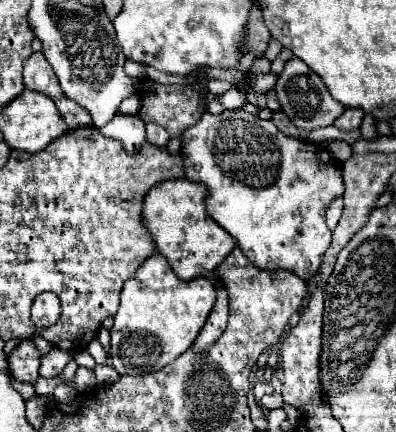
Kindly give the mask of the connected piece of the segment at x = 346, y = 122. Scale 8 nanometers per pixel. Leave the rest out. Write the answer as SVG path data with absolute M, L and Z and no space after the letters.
M346 109L336 121L334 121L334 127L338 127L340 131L354 131L360 127L364 119L364 111L362 109Z

